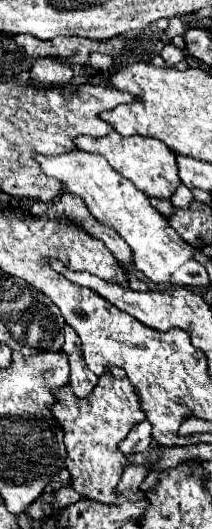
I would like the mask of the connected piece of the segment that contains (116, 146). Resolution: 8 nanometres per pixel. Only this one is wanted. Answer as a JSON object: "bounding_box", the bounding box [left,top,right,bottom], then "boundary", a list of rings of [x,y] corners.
{"bounding_box":[74,131,182,199],"boundary":[[[112,131],[106,137],[78,137],[74,139],[76,147],[80,151],[90,151],[96,155],[102,155],[114,171],[118,171],[122,177],[130,179],[140,191],[144,191],[148,197],[154,199],[170,199],[174,191],[182,185],[180,175],[178,175],[178,163],[176,163],[176,153],[170,151],[162,141],[152,139],[152,137],[122,137],[116,131]]]}

